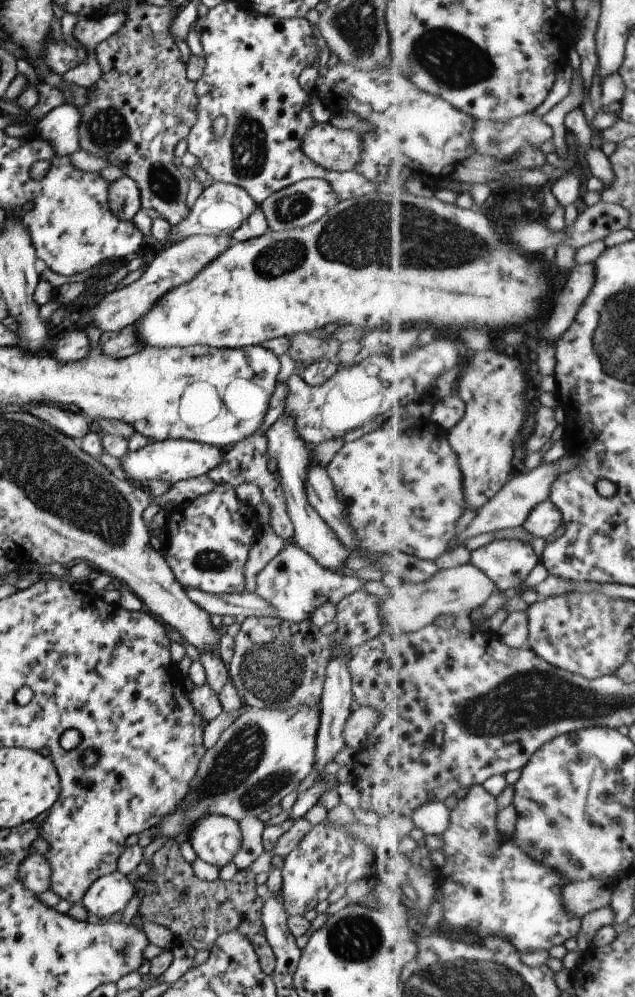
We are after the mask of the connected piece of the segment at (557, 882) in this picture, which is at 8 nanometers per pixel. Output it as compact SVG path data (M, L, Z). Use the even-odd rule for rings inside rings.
M473 785L466 797L457 802L450 814L450 825L443 838L445 864L436 872L437 886L428 891L429 895L439 897L444 902L444 920L451 934L465 929L473 929L478 938L489 936L509 939L520 950L551 950L555 944L565 944L569 938L578 936L583 928L582 920L565 910L562 888L567 881L552 867L538 863L515 842L513 835L507 836L497 828L497 798L487 792L482 785Z

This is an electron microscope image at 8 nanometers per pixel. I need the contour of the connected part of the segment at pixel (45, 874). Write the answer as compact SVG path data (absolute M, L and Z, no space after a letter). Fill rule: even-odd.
M32 850L19 864L18 879L33 894L50 890L50 866L47 859Z

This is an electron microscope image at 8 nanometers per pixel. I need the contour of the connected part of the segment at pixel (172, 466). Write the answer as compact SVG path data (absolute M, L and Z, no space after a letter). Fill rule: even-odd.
M165 439L149 441L143 448L127 452L119 460L123 478L146 488L148 480L167 480L172 485L177 481L206 475L222 461L223 454L225 452L218 446L187 439Z

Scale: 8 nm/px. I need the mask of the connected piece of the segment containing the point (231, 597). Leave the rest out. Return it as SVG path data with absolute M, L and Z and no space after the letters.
M184 588L187 598L209 615L231 615L239 620L245 617L269 617L276 614L259 595L247 590L238 593L209 594L194 588Z

